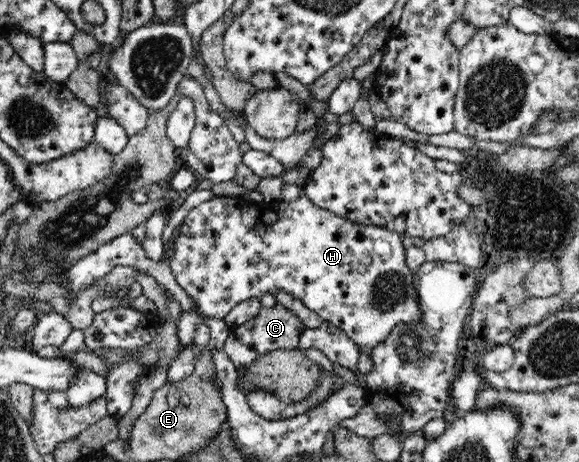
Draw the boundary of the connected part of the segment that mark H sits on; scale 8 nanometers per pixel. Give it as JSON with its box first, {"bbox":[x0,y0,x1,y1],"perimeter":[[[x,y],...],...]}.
{"bbox":[169,192,421,357],"perimeter":[[[305,192],[301,197],[292,203],[283,201],[281,199],[275,200],[272,203],[263,201],[255,203],[247,201],[245,197],[229,197],[229,196],[214,196],[208,201],[200,203],[197,207],[192,208],[186,215],[185,221],[178,227],[172,238],[170,245],[171,256],[169,259],[169,267],[171,272],[175,274],[177,284],[185,290],[185,294],[189,295],[191,302],[193,302],[193,309],[191,311],[183,311],[179,321],[177,321],[177,337],[180,345],[189,347],[193,342],[195,335],[195,326],[204,323],[202,319],[207,316],[209,318],[217,318],[223,320],[226,315],[241,301],[245,301],[251,297],[260,299],[265,293],[275,294],[279,290],[286,291],[296,298],[301,299],[303,303],[311,309],[316,311],[326,322],[331,322],[335,327],[341,328],[344,332],[359,346],[363,357],[369,357],[373,347],[377,343],[383,343],[393,327],[404,323],[405,325],[415,325],[421,323],[421,308],[419,308],[419,300],[417,300],[417,290],[413,284],[414,270],[407,266],[405,261],[406,249],[403,246],[402,236],[389,227],[377,227],[373,225],[365,226],[364,224],[353,223],[341,215],[337,215],[332,211],[321,209],[317,207],[308,197]]]}

